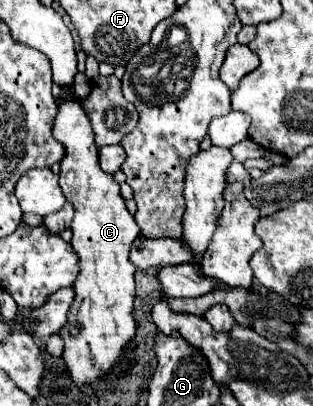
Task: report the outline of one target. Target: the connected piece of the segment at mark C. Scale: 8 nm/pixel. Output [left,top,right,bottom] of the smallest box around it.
[52,93,140,387]

